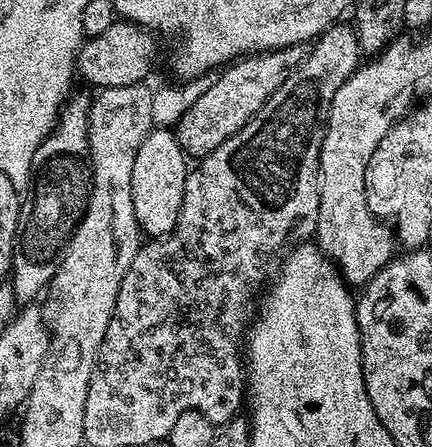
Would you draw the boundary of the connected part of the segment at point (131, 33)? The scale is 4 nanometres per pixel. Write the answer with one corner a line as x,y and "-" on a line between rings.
117,18
103,34
87,37
80,45
80,51
76,53
76,72
79,79
81,76
86,83
93,84
93,89
96,90
147,81
148,71
156,60
156,40
157,37
147,28

